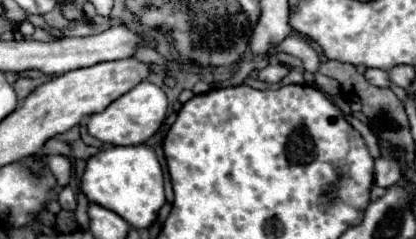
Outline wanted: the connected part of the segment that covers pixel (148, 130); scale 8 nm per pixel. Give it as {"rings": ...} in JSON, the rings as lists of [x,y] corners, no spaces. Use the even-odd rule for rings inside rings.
{"rings":[[[141,81],[129,93],[115,99],[105,111],[95,113],[87,121],[87,129],[93,137],[111,145],[139,145],[151,139],[167,115],[167,95],[161,87],[149,81]]]}

